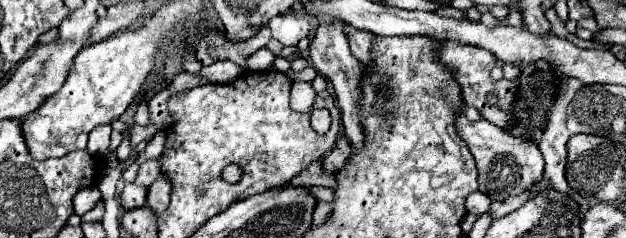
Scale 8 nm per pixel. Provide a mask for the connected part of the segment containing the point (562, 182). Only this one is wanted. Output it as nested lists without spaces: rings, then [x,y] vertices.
[[[560,76],[562,78],[562,88],[560,88],[560,96],[558,100],[554,102],[554,108],[550,112],[550,118],[548,118],[548,126],[544,130],[544,136],[538,144],[544,160],[546,160],[546,170],[544,170],[544,176],[548,178],[550,182],[550,188],[552,190],[558,190],[558,192],[564,192],[566,196],[572,196],[576,202],[578,202],[578,208],[580,208],[580,220],[584,220],[590,204],[580,196],[580,194],[574,194],[570,192],[570,186],[564,178],[564,166],[566,166],[566,142],[568,138],[572,136],[566,128],[566,106],[568,102],[574,98],[576,90],[582,88],[584,84],[580,80],[574,80],[574,78],[566,78],[566,76]]]

